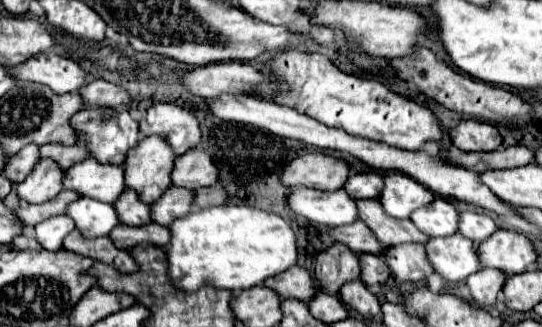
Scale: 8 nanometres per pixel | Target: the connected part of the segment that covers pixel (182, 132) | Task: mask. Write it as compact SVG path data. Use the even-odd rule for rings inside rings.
M153 104L139 120L141 136L163 136L171 150L179 156L199 144L199 122L191 110L175 104Z

